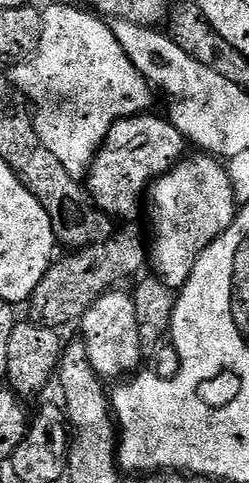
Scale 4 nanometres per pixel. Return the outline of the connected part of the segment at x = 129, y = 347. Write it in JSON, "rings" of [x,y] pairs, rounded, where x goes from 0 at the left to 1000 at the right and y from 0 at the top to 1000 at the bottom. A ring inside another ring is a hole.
{"rings":[[[434,602],[386,619],[325,658],[325,704],[349,729],[349,747],[402,785],[526,776],[546,770],[558,745],[582,739],[554,694],[550,652],[538,650],[538,619],[522,605]]]}

